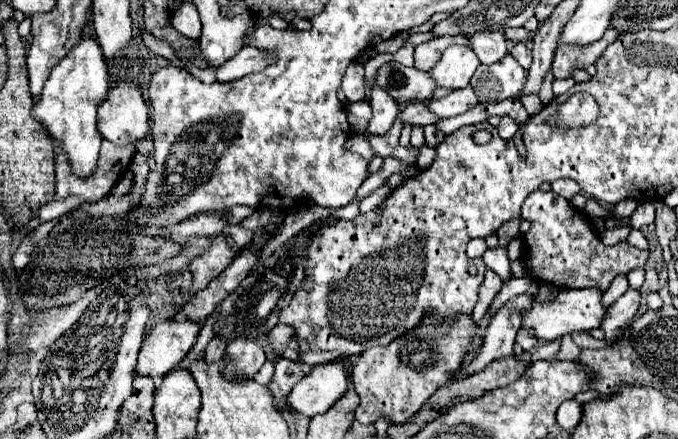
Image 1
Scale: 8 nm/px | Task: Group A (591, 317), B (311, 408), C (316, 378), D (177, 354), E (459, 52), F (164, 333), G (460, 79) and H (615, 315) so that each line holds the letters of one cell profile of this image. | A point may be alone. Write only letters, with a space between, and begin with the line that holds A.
A
B C
D F
E G
H

